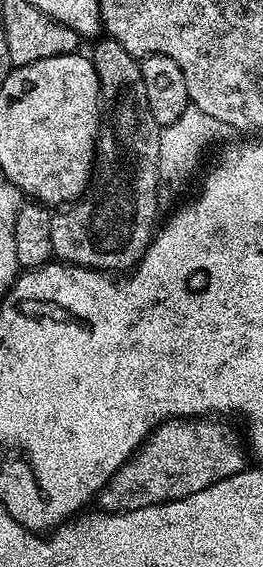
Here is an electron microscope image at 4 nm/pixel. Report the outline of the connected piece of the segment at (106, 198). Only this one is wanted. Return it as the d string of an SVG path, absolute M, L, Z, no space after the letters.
M102 37L94 45L92 58L100 96L96 174L83 198L51 214L52 249L55 260L74 267L126 273L144 257L159 222L158 158L162 128L152 117L152 109L148 109L139 60L115 39Z

